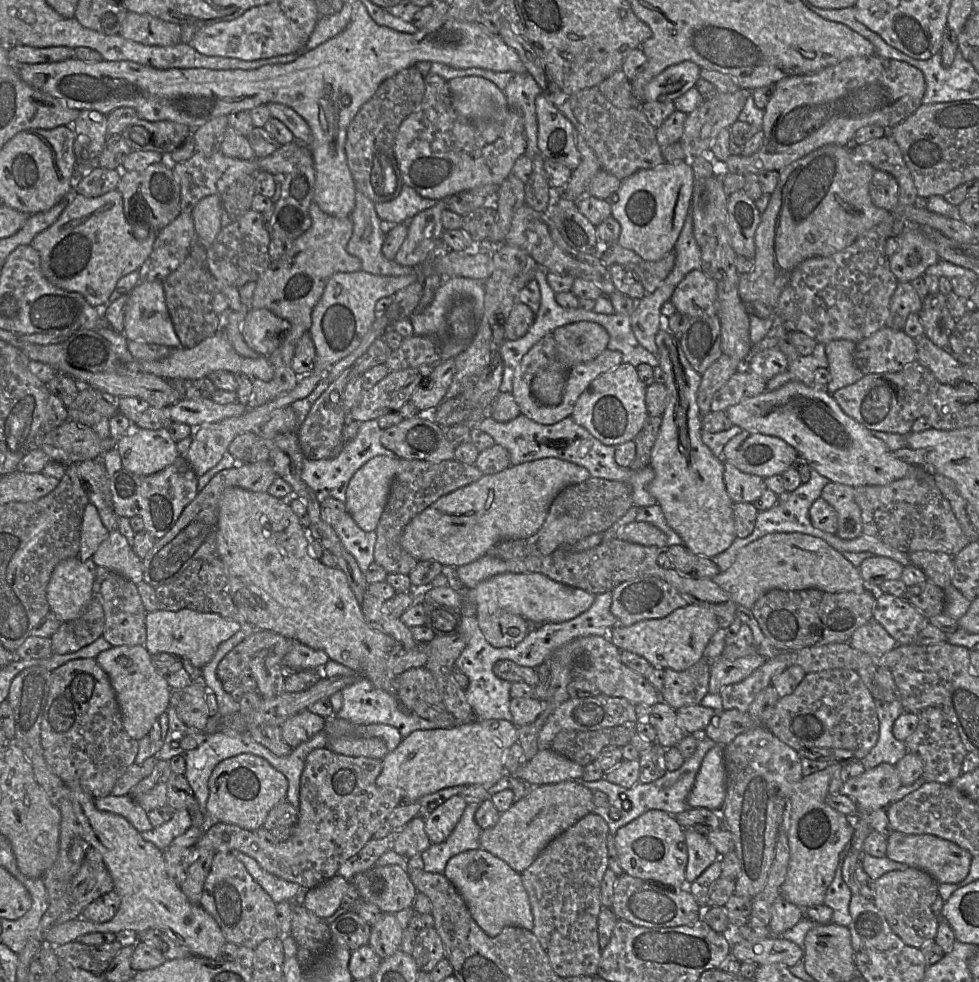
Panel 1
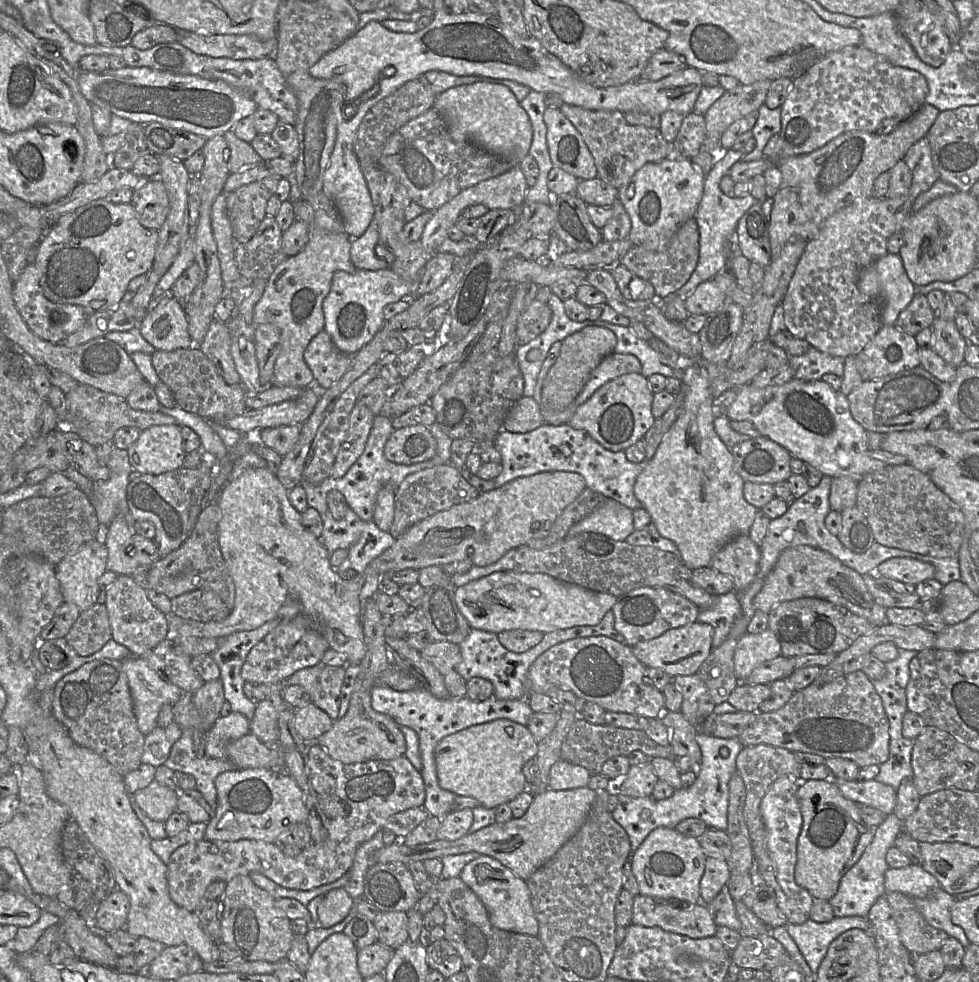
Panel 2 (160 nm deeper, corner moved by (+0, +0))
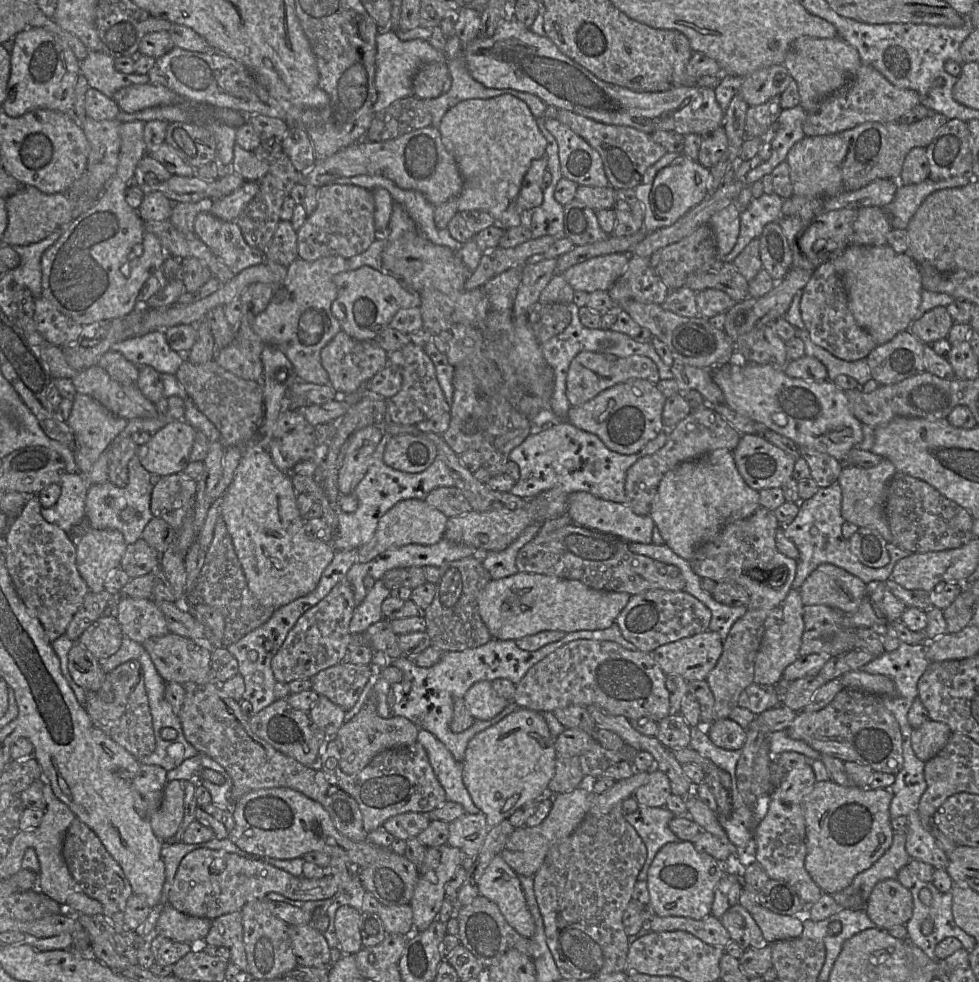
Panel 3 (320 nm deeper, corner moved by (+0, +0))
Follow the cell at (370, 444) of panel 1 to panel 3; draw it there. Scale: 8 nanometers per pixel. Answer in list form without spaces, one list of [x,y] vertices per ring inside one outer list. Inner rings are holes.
[[[383,433],[381,441],[372,454],[365,476],[353,490],[358,501],[356,511],[351,513],[336,511],[338,524],[331,541],[335,550],[358,550],[368,543],[372,539],[381,517],[395,504],[411,498],[424,499],[430,491],[438,487],[455,486],[445,461],[438,454],[433,463],[419,473],[402,472],[387,466],[383,461],[383,454],[390,437],[392,436]]]

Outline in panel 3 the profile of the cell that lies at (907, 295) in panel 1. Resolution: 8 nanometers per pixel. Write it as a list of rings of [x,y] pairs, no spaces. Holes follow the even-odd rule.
[[[935,307],[915,319],[909,331],[924,344],[931,345],[937,340],[947,338],[954,323],[946,307]]]

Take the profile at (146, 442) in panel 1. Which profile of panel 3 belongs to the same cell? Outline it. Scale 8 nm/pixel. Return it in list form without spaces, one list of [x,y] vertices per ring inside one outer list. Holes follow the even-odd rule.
[[[185,420],[167,424],[152,434],[146,444],[139,446],[137,456],[141,465],[152,475],[158,475],[160,477],[182,473],[191,461],[190,453],[195,434],[196,429]]]

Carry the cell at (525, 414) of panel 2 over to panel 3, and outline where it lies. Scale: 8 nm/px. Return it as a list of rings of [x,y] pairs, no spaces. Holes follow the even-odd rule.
[[[632,379],[604,390],[582,406],[571,407],[566,421],[581,430],[595,434],[611,451],[623,455],[638,454],[650,440],[664,431],[662,412],[665,401],[666,397],[655,384],[644,379]]]

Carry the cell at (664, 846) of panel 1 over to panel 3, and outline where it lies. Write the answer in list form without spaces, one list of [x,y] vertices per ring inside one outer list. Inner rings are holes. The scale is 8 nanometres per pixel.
[[[692,842],[667,843],[657,852],[647,872],[646,885],[656,916],[704,919],[711,914],[714,891],[724,874],[723,863],[697,851]]]

